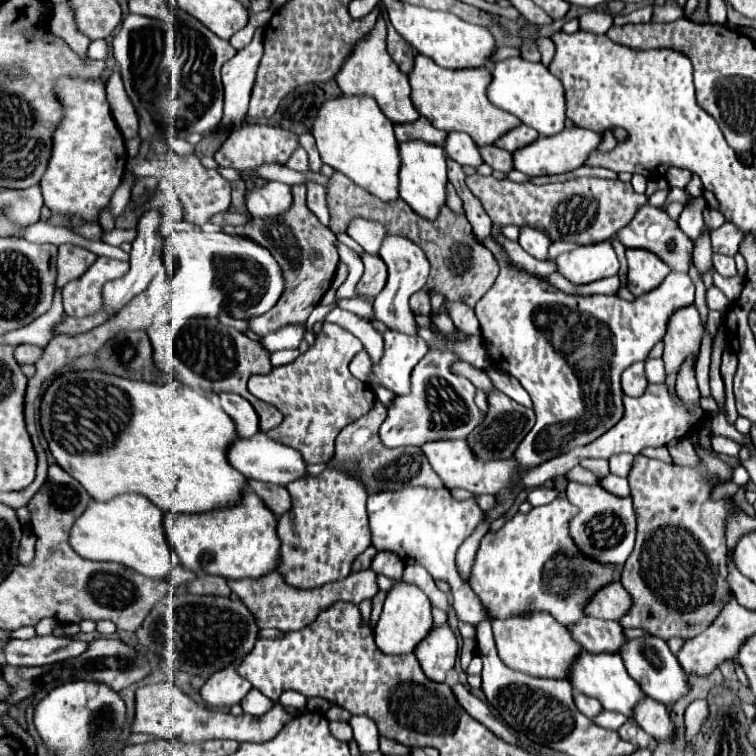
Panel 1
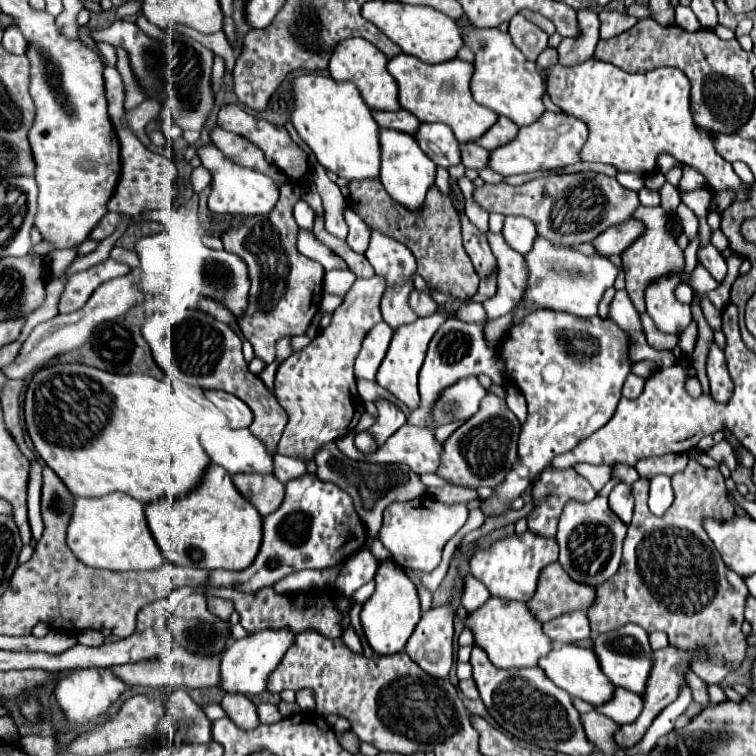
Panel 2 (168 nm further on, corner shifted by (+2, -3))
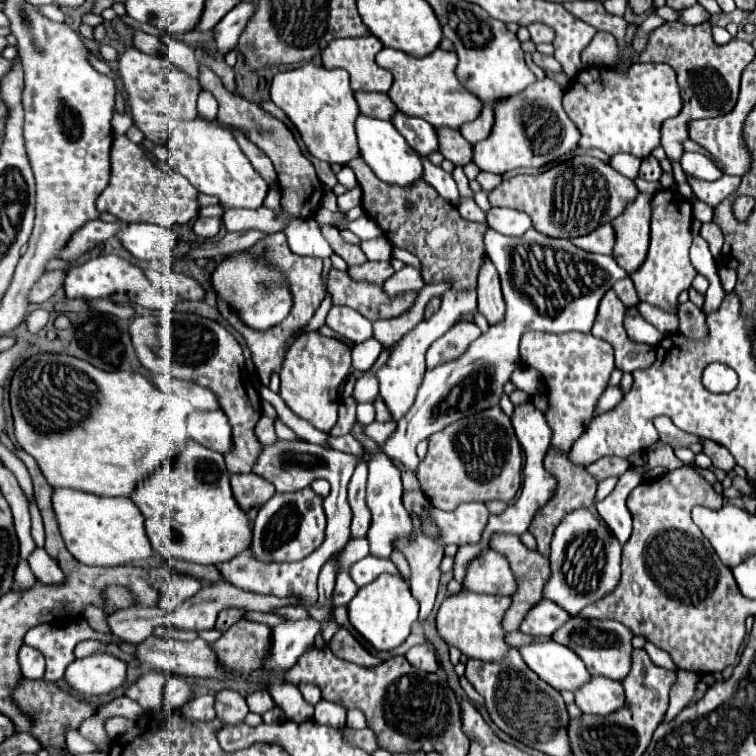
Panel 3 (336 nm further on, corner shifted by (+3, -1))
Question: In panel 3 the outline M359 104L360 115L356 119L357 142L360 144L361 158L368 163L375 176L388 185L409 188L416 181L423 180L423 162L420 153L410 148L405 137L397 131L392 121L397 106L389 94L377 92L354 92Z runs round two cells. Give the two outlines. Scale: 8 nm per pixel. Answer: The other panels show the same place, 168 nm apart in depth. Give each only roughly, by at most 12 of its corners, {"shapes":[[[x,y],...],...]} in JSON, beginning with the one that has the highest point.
{"shapes":[[[354,92],[360,114],[392,121],[389,94]],[[360,114],[361,158],[388,185],[423,180],[420,153],[390,121]]]}

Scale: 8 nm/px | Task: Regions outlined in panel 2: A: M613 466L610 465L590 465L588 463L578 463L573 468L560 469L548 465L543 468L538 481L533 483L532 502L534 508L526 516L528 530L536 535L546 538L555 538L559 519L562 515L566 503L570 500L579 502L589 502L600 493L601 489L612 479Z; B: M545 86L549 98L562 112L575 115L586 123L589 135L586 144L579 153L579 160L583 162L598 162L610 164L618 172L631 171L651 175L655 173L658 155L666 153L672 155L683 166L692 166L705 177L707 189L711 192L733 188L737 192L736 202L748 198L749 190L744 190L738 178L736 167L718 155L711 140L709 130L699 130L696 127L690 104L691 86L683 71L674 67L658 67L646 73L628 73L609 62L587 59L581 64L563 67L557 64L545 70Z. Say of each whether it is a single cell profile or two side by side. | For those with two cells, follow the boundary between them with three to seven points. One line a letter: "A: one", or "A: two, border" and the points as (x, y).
A: two, border (572, 468), (586, 480), (597, 493)
B: one

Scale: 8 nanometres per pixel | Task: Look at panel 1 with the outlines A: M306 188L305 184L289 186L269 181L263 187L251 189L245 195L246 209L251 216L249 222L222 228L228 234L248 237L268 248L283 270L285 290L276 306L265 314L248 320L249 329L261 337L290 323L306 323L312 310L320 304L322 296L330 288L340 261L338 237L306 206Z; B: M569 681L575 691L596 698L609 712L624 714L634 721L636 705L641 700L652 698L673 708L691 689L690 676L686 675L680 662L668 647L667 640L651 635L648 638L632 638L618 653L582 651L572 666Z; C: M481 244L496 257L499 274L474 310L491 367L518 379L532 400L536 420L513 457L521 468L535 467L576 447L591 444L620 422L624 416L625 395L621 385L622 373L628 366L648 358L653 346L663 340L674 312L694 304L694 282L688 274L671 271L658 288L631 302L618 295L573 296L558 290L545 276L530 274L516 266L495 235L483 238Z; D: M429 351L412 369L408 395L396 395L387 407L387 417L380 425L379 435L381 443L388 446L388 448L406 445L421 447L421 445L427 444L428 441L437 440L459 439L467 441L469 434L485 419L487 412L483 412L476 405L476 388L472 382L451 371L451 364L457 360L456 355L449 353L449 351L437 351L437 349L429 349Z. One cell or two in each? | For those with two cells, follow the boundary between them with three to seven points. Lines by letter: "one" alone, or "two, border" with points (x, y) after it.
A: two, border (291, 186), (291, 205), (284, 213), (264, 218), (251, 217)
B: two, border (619, 654), (627, 673), (647, 696)
C: one
D: one

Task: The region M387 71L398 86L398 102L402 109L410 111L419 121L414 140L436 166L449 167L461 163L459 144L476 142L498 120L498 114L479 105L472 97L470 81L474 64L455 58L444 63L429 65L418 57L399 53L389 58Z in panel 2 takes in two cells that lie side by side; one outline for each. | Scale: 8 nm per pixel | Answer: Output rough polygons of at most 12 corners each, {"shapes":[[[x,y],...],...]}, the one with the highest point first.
{"shapes":[[[399,53],[387,71],[421,122],[476,142],[498,114],[472,97],[474,64]],[[421,122],[413,137],[436,166],[461,163],[444,123]]]}

